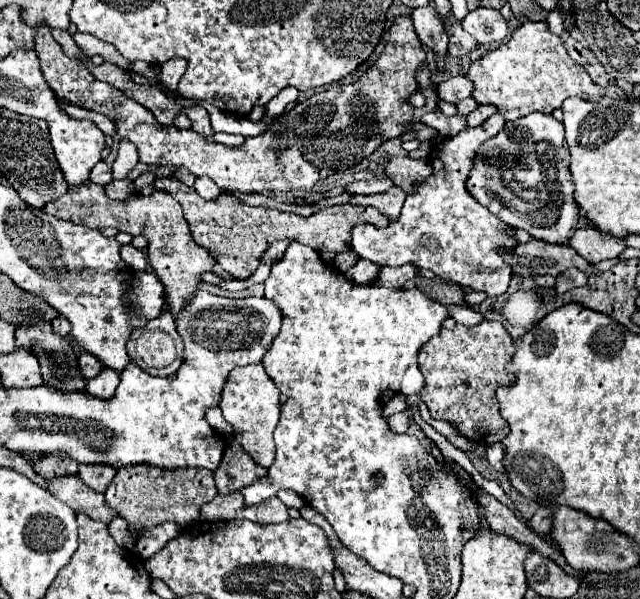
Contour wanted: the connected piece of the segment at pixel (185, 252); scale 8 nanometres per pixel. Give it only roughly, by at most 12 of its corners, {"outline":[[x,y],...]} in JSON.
{"outline":[[92,181],[44,211],[148,239],[174,319],[216,265],[166,191],[110,201]]}

